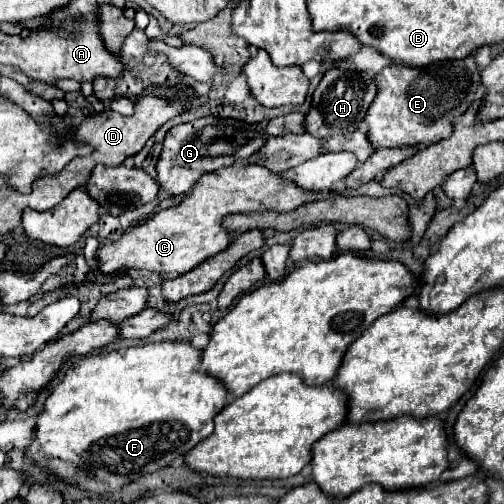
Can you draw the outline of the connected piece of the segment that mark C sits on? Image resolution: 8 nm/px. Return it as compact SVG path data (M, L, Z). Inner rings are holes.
M249 164L245 168L221 168L217 172L201 176L189 196L179 206L157 212L153 218L131 228L123 234L121 240L101 246L99 270L105 274L123 270L123 268L145 268L163 272L167 276L177 276L193 270L197 264L225 250L233 234L225 228L223 218L235 212L261 212L261 210L279 210L289 212L299 208L305 202L317 200L317 192L301 192L295 184L285 184L281 174L271 174L261 164ZM277 200L303 200L303 202L277 202Z

